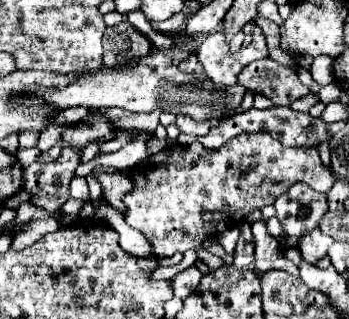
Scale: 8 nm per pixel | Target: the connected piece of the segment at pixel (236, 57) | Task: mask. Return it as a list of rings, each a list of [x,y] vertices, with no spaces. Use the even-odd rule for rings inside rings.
[[[255,23],[245,25],[245,31],[251,33],[253,39],[235,53],[231,53],[231,41],[227,41],[223,31],[209,35],[197,51],[199,63],[203,65],[207,77],[217,81],[221,87],[233,85],[241,69],[249,63],[269,57],[269,45],[263,31],[257,29]]]

